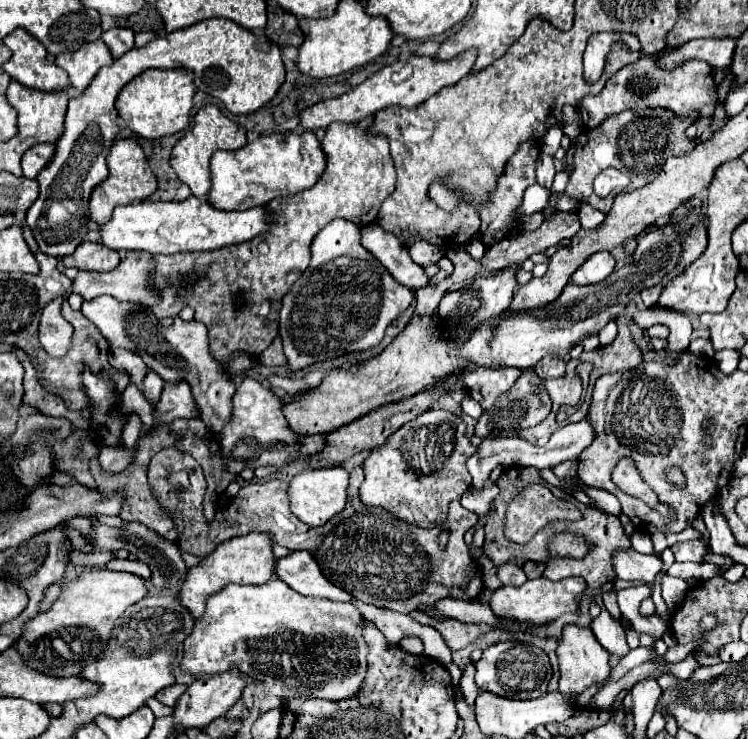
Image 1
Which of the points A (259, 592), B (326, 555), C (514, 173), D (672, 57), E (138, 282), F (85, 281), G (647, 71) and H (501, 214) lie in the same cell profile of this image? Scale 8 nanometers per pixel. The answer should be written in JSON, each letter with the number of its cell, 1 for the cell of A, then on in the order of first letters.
{"A":1,"B":2,"C":3,"D":4,"E":5,"F":5,"G":6,"H":3}

